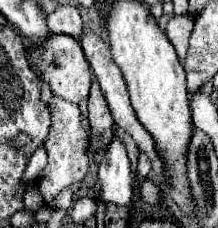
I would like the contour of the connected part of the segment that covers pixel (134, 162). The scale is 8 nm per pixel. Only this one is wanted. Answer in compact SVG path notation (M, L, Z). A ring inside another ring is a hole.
M115 127L114 134L118 136L126 145L128 157L130 159L131 163L131 170L132 170L132 188L133 190L135 189L134 187L134 182L135 182L135 173L137 171L137 166L138 166L138 160L139 160L139 154L140 151L138 150L138 146L132 139L132 137L126 133L123 129L120 127Z

